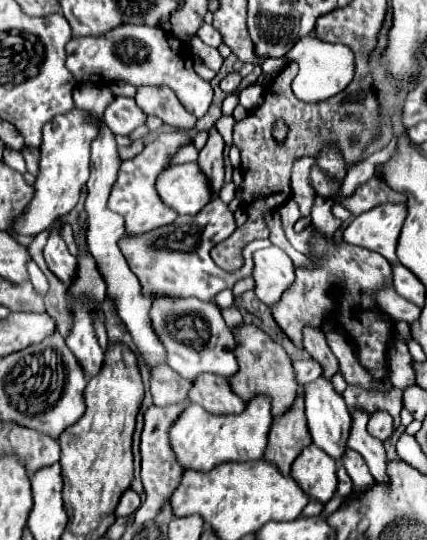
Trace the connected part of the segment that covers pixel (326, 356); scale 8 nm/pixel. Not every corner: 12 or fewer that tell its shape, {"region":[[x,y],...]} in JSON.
{"region":[[304,330],[310,358],[324,368],[322,378],[338,372],[338,360],[328,348],[324,332]]}

